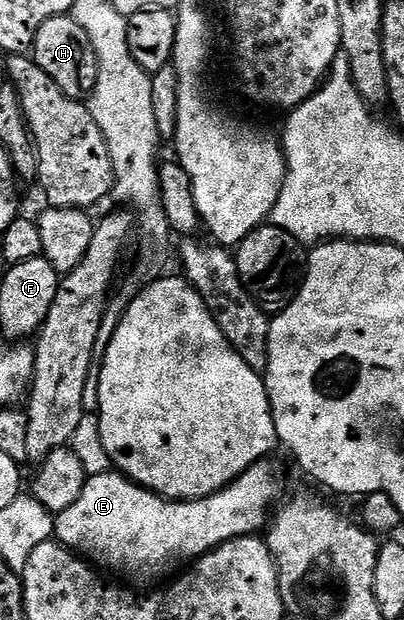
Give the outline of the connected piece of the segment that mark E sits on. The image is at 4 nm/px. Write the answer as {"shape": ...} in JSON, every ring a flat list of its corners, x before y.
{"shape":[[264,459,251,465,230,485,196,501,168,501,167,498,159,497,153,491,141,488,137,482,131,481,118,471,88,476,75,502,65,512,56,516,54,540,60,545,66,545,68,549,78,553,88,562,104,561,113,572,120,573,124,577,122,578,124,582,132,586,154,586,178,574,184,567,198,561,221,543,234,537,250,537,264,528,269,510,272,508,271,500,279,489,275,469,269,462,270,460]]}

